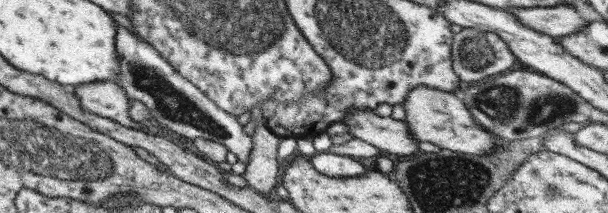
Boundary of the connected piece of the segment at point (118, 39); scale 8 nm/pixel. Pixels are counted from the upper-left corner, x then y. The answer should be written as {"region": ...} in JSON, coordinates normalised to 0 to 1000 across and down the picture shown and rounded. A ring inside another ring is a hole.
{"region":[[[194,122],[189,131],[189,254],[196,254],[196,347],[186,385],[206,427],[212,474],[225,469],[238,488],[245,549],[252,549],[263,592],[311,653],[331,648],[363,671],[387,728],[390,756],[406,775],[416,690],[413,638],[400,620],[387,545],[357,502],[354,479],[291,343],[257,230]]]}

